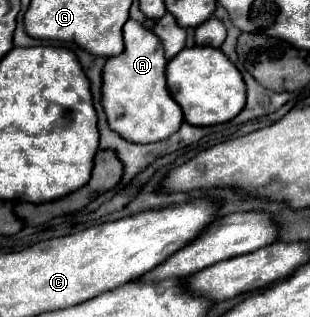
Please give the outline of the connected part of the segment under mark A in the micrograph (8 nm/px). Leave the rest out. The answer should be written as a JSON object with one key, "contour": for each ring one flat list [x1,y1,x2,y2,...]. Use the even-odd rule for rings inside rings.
{"contour":[[136,20,124,24,124,52,108,58,102,78,102,106,110,126,130,138,130,142,160,142,166,140,184,122,180,106,172,100,166,86,166,56,160,38]]}

